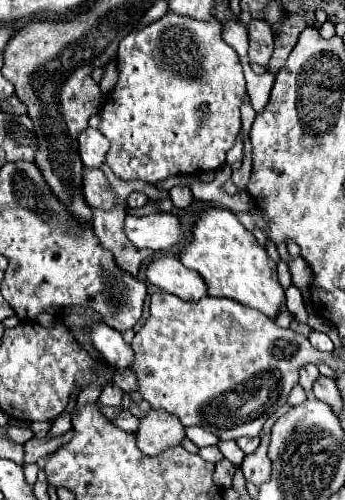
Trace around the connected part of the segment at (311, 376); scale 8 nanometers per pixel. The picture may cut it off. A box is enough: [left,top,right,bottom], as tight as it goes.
[300,364,320,394]

